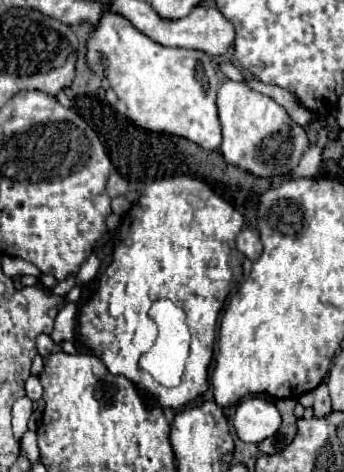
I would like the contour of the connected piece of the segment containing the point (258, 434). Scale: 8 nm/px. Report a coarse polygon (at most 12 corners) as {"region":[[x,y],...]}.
{"region":[[243,398],[233,426],[243,442],[261,442],[281,426],[275,402]]}

